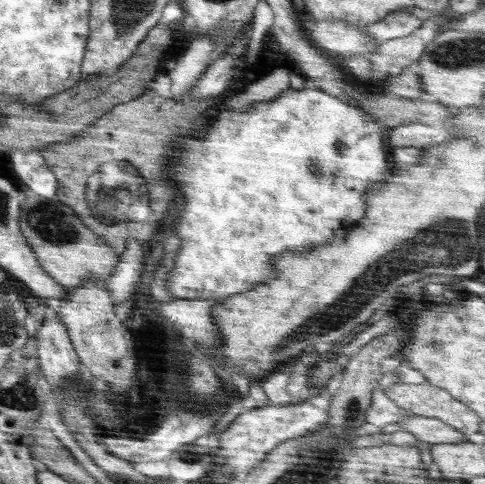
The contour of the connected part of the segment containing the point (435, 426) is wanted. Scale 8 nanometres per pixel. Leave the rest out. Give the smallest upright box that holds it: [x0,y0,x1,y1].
[396,415,469,446]

